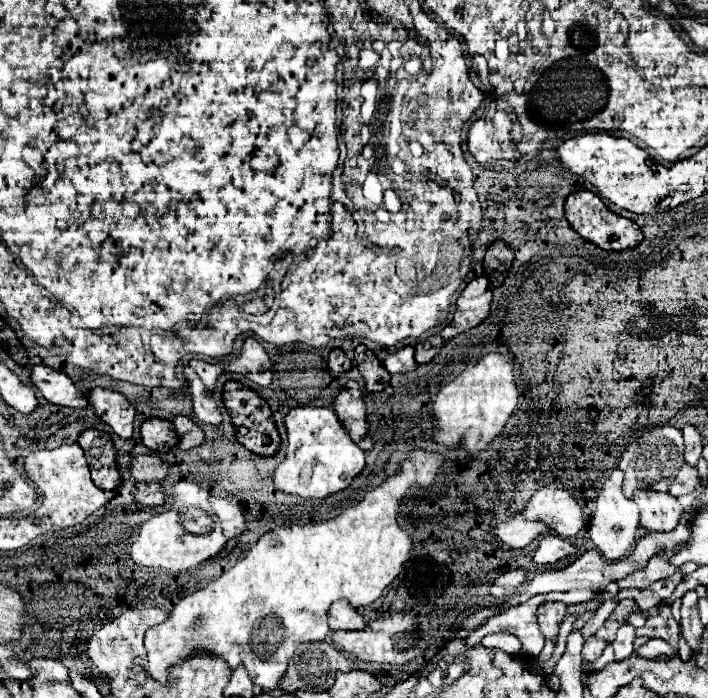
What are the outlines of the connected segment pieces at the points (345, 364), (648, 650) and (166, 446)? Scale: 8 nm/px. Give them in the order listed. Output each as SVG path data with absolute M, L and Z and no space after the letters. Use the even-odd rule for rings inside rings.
M334 348L334 350L330 352L330 358L328 358L328 370L330 370L332 376L338 376L338 374L350 370L350 366L352 366L352 362L346 358L344 350Z
M650 638L642 648L636 650L638 656L642 658L658 658L658 656L670 656L670 652L676 652L668 642L660 638Z
M162 418L144 420L144 424L140 426L140 438L142 444L154 452L168 452L178 442L172 424Z

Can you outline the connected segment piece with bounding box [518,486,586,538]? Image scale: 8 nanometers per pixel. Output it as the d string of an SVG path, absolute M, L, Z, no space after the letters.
M544 486L532 494L518 514L524 520L538 520L548 524L562 538L576 536L578 530L586 524L584 514L576 500L556 486Z

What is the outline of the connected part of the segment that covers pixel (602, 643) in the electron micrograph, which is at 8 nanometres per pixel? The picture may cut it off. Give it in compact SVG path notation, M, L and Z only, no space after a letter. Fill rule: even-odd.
M590 636L590 638L586 638L586 640L584 640L582 658L592 662L592 660L596 660L596 658L600 658L600 656L602 656L604 648L606 648L606 640L600 640L600 638L596 638L596 636Z

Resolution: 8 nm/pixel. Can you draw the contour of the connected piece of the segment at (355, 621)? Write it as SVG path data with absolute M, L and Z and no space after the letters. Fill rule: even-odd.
M336 600L330 606L328 624L332 630L362 630L366 626L362 614L354 606L346 604L346 600Z

